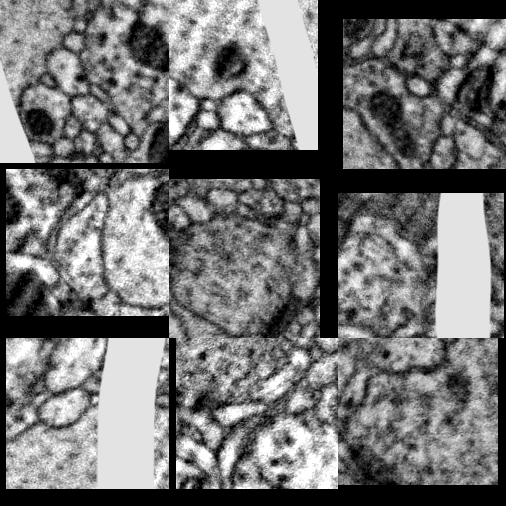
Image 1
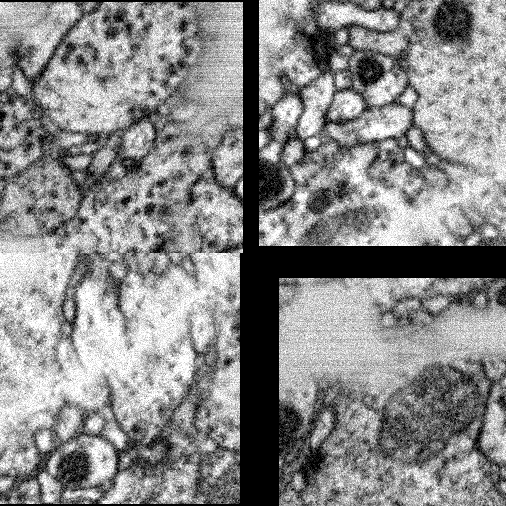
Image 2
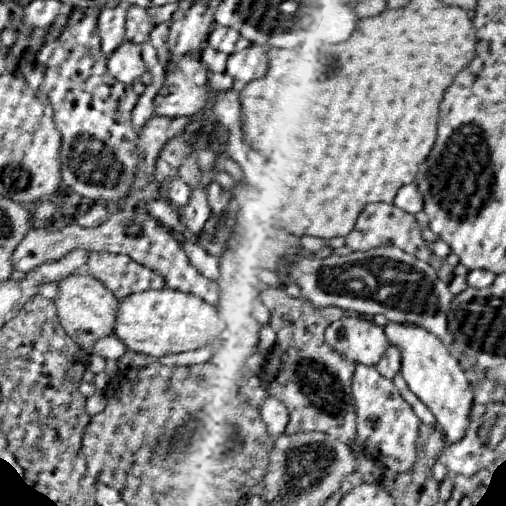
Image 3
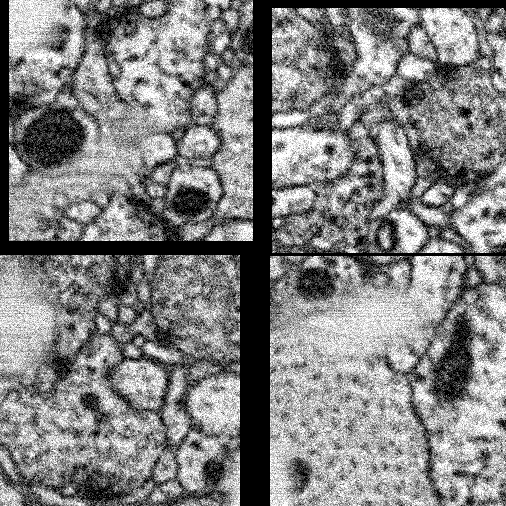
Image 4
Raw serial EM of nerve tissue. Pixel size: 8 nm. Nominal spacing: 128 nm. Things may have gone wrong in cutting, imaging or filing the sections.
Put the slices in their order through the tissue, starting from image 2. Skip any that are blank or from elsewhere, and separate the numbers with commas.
2, 1, 4, 3

